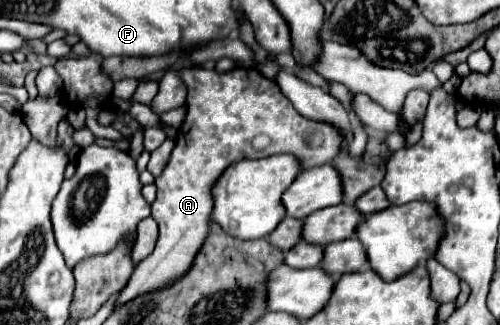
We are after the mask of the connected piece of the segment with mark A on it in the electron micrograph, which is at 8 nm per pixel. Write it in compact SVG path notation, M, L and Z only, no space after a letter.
M235 67L229 73L217 73L213 69L185 69L181 77L189 89L187 119L179 127L179 137L175 139L175 149L167 167L155 179L157 199L151 205L151 217L159 225L159 241L155 251L135 267L113 309L145 293L167 289L187 275L211 229L211 189L229 165L241 159L293 153L301 159L303 169L307 169L331 163L341 153L345 141L335 125L299 115L291 101L281 93L279 85L263 77L253 67Z

